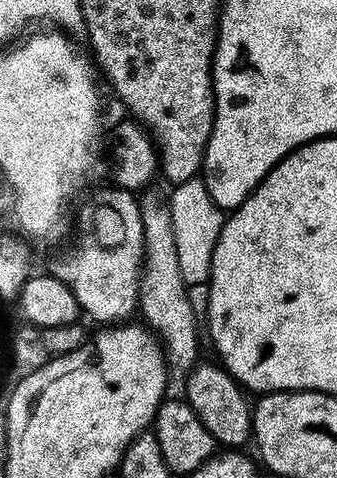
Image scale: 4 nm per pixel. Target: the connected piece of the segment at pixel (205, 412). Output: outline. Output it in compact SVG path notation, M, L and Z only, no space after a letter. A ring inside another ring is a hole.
M199 362L185 376L186 395L185 402L189 403L190 408L200 417L204 429L212 433L215 444L221 445L226 449L242 449L247 442L252 439L252 403L246 400L243 388L230 375L225 367L217 362Z

